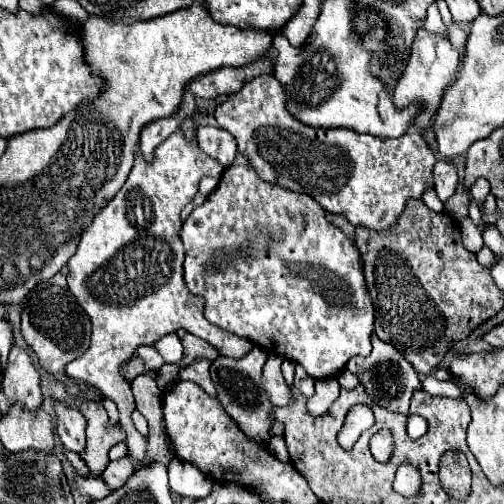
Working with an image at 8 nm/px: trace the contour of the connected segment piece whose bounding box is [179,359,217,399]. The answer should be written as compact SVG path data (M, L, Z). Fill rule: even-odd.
M199 359L199 361L193 361L187 367L181 367L179 369L179 381L199 383L199 387L203 387L203 391L207 391L207 395L217 399L217 391L215 391L213 383L211 383L211 377L209 377L209 365L211 365L211 361Z

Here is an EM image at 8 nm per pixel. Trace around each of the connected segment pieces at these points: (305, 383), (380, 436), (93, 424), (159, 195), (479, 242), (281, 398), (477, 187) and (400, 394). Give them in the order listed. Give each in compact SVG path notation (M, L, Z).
M297 365L297 367L295 367L295 383L293 383L293 385L295 385L305 397L311 397L311 395L313 395L313 383L315 383L315 379L309 377L301 365Z
M383 429L375 433L369 441L369 447L371 447L371 455L379 461L379 463L385 463L391 453L393 453L393 437L389 430Z
M81 399L77 409L87 419L87 449L85 453L81 453L81 459L91 469L91 475L101 475L109 465L109 459L107 459L109 449L115 443L125 441L123 429L119 425L109 427L107 411L97 401Z
M175 131L169 135L157 149L153 161L145 161L141 153L135 157L135 165L129 173L127 183L123 189L107 203L107 207L93 219L93 223L87 227L87 231L81 235L81 241L77 245L77 253L69 259L69 275L67 275L67 287L75 295L77 303L85 309L85 313L91 319L93 331L91 331L91 345L89 349L75 361L71 361L65 367L67 377L75 381L89 383L97 387L103 397L111 399L119 407L119 425L127 433L127 453L133 463L133 467L143 465L145 453L147 453L147 439L139 435L131 423L131 413L135 411L135 399L131 395L131 385L123 379L119 367L123 361L127 361L139 345L151 345L159 341L161 337L175 333L177 329L185 329L193 333L195 337L207 341L211 347L219 351L223 357L243 357L247 351L251 351L253 343L249 339L241 339L237 335L231 335L227 331L221 331L219 327L211 325L203 317L203 301L195 295L191 295L183 283L183 257L185 249L179 239L181 229L181 209L193 201L193 197L199 191L199 181L203 177L215 177L219 179L223 173L223 167L205 155L197 145L185 143L183 135Z
M469 217L467 221L461 223L461 235L463 235L463 245L467 247L467 251L471 253L479 253L479 249L483 247L483 229L487 227L487 223L481 221L481 225L477 227Z
M269 355L267 363L263 367L263 379L261 379L263 389L267 391L267 395L275 407L285 407L291 401L289 387L281 375L281 363L283 363L283 357Z
M477 179L475 185L469 189L470 195L480 204L484 202L490 191L491 188L490 184L487 183L487 179Z
M371 335L371 343L373 343L373 351L367 357L349 359L347 369L359 377L361 385L375 399L375 403L387 407L389 411L407 413L409 399L411 399L413 391L417 391L421 385L417 371L411 367L411 363L407 363L407 359L399 351L395 351L395 347L391 347L389 343L383 343L377 335Z

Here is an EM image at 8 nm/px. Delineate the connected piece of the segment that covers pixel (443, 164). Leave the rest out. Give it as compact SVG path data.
M437 161L435 163L435 191L437 191L437 197L445 203L453 193L455 193L455 187L457 187L457 171L453 167L451 161Z

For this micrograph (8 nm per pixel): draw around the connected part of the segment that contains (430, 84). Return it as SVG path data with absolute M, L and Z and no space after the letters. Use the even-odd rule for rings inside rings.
M419 29L415 39L413 39L413 47L411 47L411 57L409 63L403 71L403 77L397 81L395 85L395 93L393 93L393 101L397 107L407 107L411 103L421 103L423 111L427 111L431 115L431 123L433 123L433 115L439 107L441 95L445 91L445 87L455 79L455 71L459 67L461 61L461 53L459 49L455 49L449 41L449 37L445 35L437 35L431 33L427 29Z

